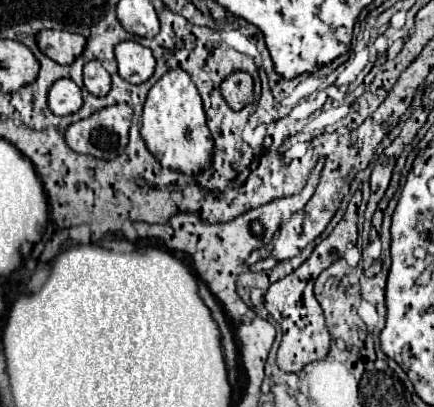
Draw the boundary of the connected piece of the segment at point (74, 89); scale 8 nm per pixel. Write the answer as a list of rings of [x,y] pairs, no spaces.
[[[59,79],[49,89],[49,109],[55,115],[71,115],[77,113],[83,105],[81,89],[71,79]]]

